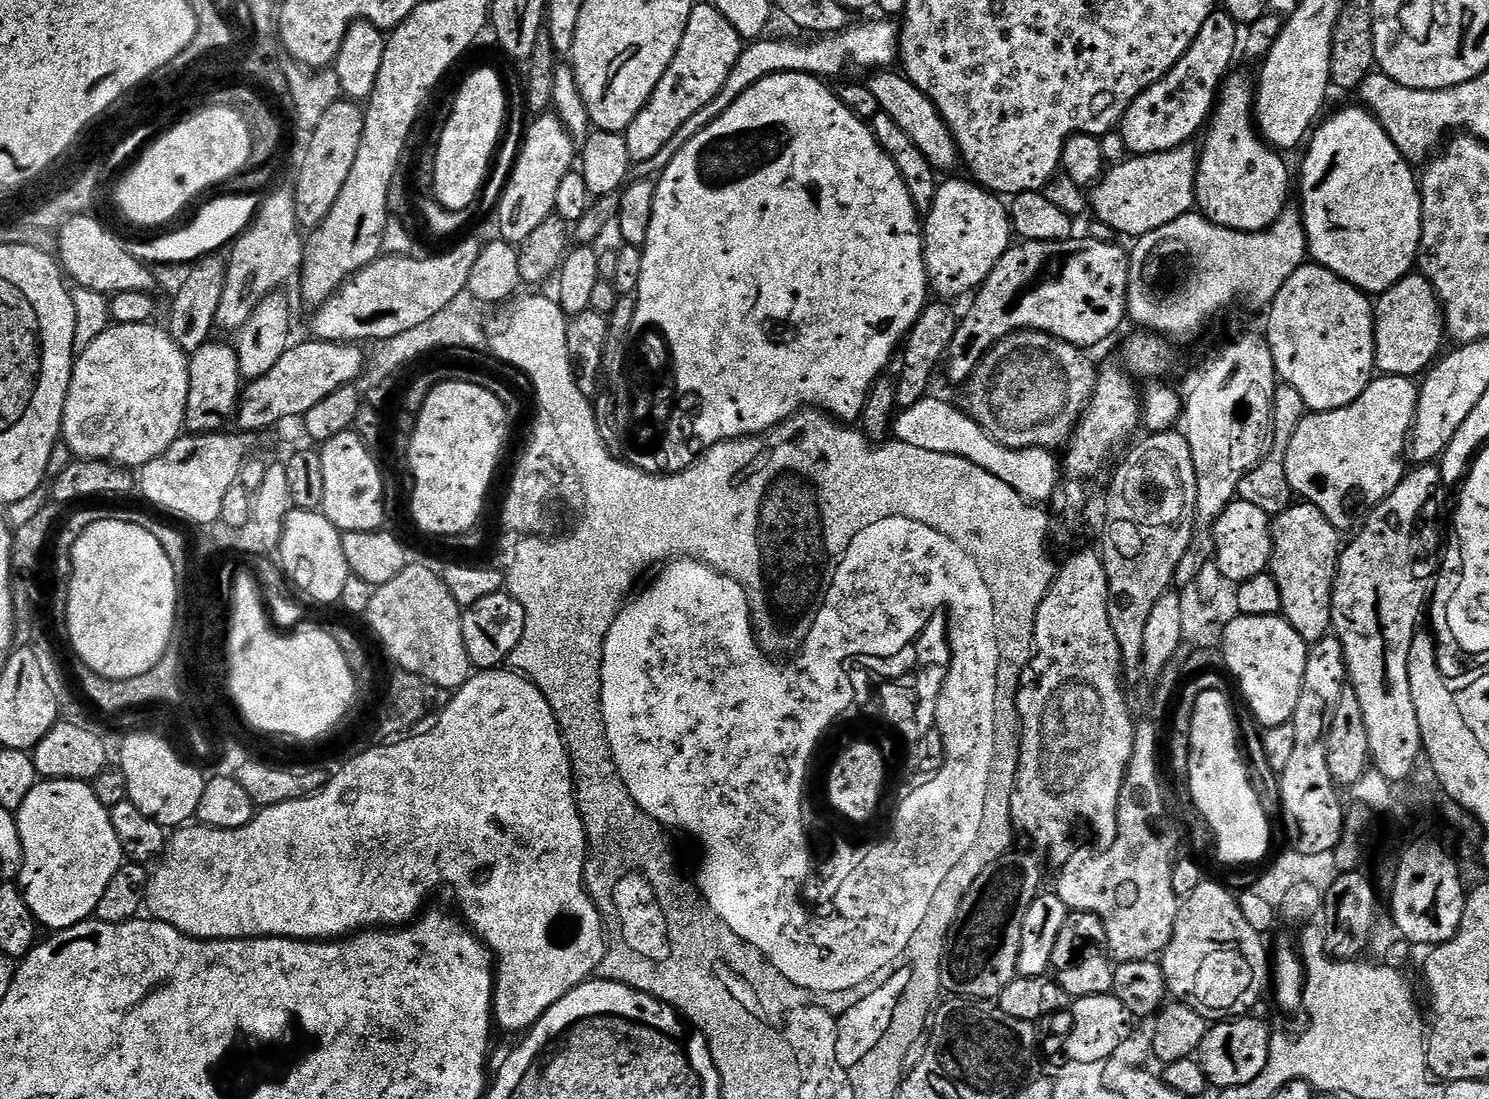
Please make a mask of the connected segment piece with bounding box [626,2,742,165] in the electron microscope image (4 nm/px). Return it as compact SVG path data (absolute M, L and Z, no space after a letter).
M712 2L693 3L692 13L686 22L686 34L682 34L682 42L674 54L674 62L662 74L662 82L654 90L654 94L646 102L646 106L634 118L634 122L626 133L626 150L630 150L633 165L646 162L662 150L670 138L693 114L698 114L706 102L710 102L726 86L726 78L730 78L730 70L740 57L742 39L734 26L724 17Z

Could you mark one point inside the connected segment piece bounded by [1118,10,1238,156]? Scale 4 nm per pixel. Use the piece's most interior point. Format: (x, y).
(1170, 111)

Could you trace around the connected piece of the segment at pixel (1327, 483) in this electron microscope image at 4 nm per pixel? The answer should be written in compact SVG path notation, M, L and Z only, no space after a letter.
M1381 375L1373 379L1362 395L1350 402L1350 406L1305 415L1294 430L1286 450L1284 469L1293 493L1301 501L1318 506L1318 510L1326 514L1326 518L1336 529L1345 530L1344 528L1350 527L1352 523L1355 525L1361 513L1381 504L1404 481L1406 449L1412 422L1416 419L1417 395L1418 384L1415 379Z

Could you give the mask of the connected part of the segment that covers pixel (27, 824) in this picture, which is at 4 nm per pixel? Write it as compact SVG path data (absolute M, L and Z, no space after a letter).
M41 779L35 786L34 790L30 790L30 794L26 794L26 802L22 802L20 811L15 813L16 825L20 831L22 838L22 846L24 847L24 865L20 868L18 883L21 892L24 893L26 902L30 906L30 910L36 916L37 925L48 927L48 930L59 930L69 928L75 924L81 924L82 921L89 919L95 913L98 902L102 898L102 893L106 891L106 886L110 886L110 878L114 878L114 874L118 874L118 870L126 863L124 848L120 845L118 834L112 825L112 817L109 809L105 808L102 801L96 797L91 783L82 780L46 780Z

